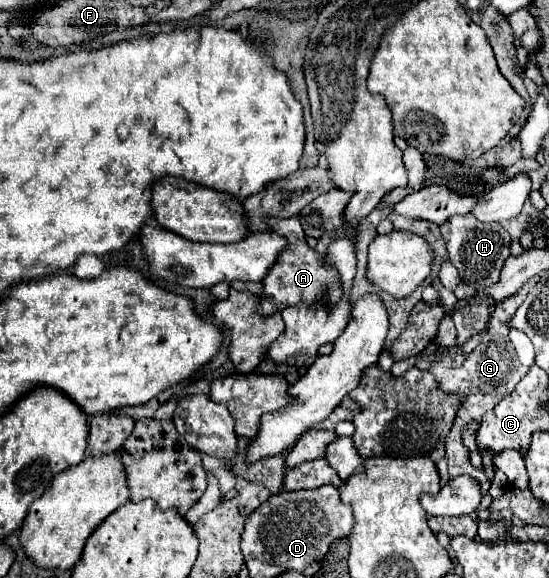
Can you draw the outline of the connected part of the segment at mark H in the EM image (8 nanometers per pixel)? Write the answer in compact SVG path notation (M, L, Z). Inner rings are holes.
M453 216L453 220L447 220L441 224L441 234L447 244L449 260L459 270L459 276L465 284L473 286L475 290L483 290L487 286L497 284L499 272L503 262L509 258L509 244L511 236L501 224L483 224L479 220L473 220L475 216Z

